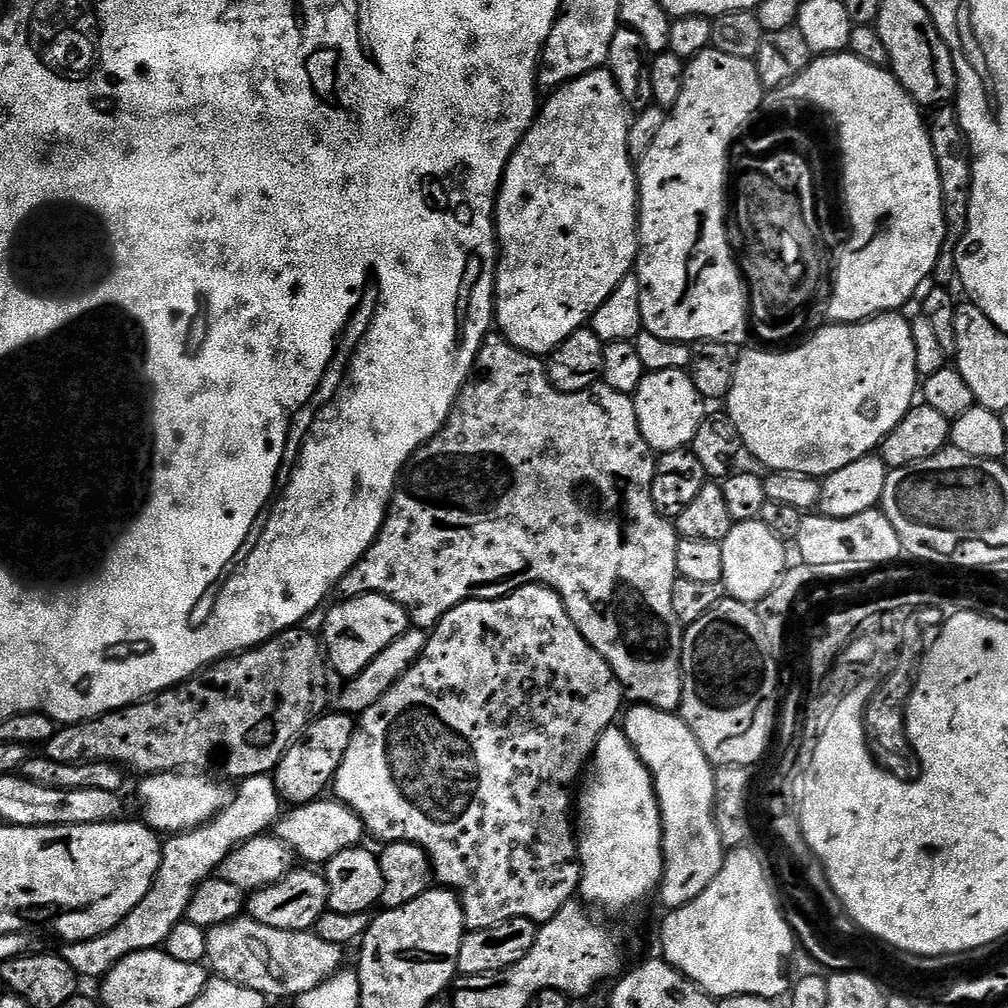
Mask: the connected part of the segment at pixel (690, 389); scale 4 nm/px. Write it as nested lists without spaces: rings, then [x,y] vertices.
[[[658,370],[647,373],[642,378],[634,399],[642,438],[646,438],[646,442],[656,454],[688,448],[706,415],[706,401],[694,386],[687,371]]]

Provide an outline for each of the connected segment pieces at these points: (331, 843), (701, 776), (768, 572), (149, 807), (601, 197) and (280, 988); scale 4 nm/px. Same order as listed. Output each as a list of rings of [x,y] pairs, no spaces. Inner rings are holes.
[[[321,798],[308,804],[289,807],[276,821],[274,835],[299,859],[301,856],[302,859],[309,860],[304,862],[312,866],[324,866],[336,854],[341,854],[342,850],[363,845],[366,840],[364,823],[358,814],[354,814],[354,810],[335,798]]]
[[[636,704],[627,712],[628,709],[623,713],[622,727],[632,748],[652,775],[662,818],[664,873],[660,879],[658,897],[665,904],[665,909],[681,908],[694,902],[694,898],[698,898],[698,894],[702,894],[702,890],[718,878],[718,870],[722,870],[724,865],[726,849],[716,825],[716,768],[706,758],[702,746],[698,746],[698,738],[694,738],[690,726],[686,726],[684,719],[676,712],[663,712],[648,704]]]
[[[760,519],[733,523],[730,534],[726,534],[722,541],[722,583],[727,595],[744,604],[759,604],[766,594],[770,594],[770,590],[774,590],[789,567],[788,552],[784,548],[787,548],[785,541],[779,540],[774,530],[767,528]]]
[[[192,770],[158,772],[143,777],[140,784],[140,804],[144,807],[143,823],[160,834],[175,834],[198,828],[213,820],[226,803],[219,779]]]
[[[607,67],[597,68],[594,72],[587,72],[585,76],[580,76],[576,80],[569,80],[568,83],[559,85],[555,89],[556,92],[548,101],[543,101],[542,107],[536,113],[536,119],[532,121],[532,125],[528,127],[528,133],[520,140],[519,146],[514,150],[514,154],[508,159],[508,165],[504,171],[504,177],[500,183],[500,193],[496,196],[496,238],[498,241],[498,259],[496,262],[496,294],[494,297],[494,320],[498,325],[499,331],[506,337],[509,344],[513,344],[520,352],[528,352],[531,356],[547,357],[552,351],[560,345],[563,340],[570,338],[570,334],[574,334],[577,330],[585,327],[591,321],[592,315],[598,310],[598,306],[602,306],[602,302],[606,302],[606,298],[610,298],[610,294],[614,294],[614,290],[618,286],[618,282],[622,282],[622,278],[626,278],[636,266],[636,256],[640,253],[640,190],[638,187],[638,172],[634,167],[634,161],[628,153],[628,126],[630,123],[630,105],[624,100],[622,90],[618,86],[618,82],[612,77]]]
[[[251,918],[231,920],[207,929],[206,964],[219,979],[258,990],[266,998],[298,998],[341,971],[344,948],[322,942],[315,931],[274,930]]]

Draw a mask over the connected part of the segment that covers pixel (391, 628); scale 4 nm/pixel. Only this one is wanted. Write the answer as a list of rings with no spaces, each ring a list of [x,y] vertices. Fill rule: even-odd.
[[[382,594],[355,596],[353,600],[341,599],[339,603],[328,608],[322,643],[331,671],[343,678],[351,678],[362,674],[362,670],[366,670],[366,666],[370,666],[394,638],[408,632],[410,617],[402,605]]]

